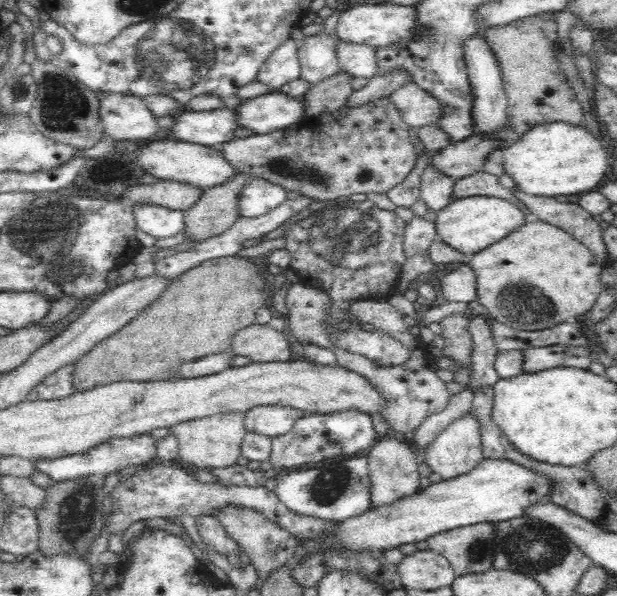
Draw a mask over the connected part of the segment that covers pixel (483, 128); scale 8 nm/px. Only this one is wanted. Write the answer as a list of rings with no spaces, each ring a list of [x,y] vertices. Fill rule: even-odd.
[[[475,33],[463,41],[463,61],[473,95],[473,120],[479,134],[497,134],[506,127],[508,102],[502,84],[501,70],[485,36]]]

